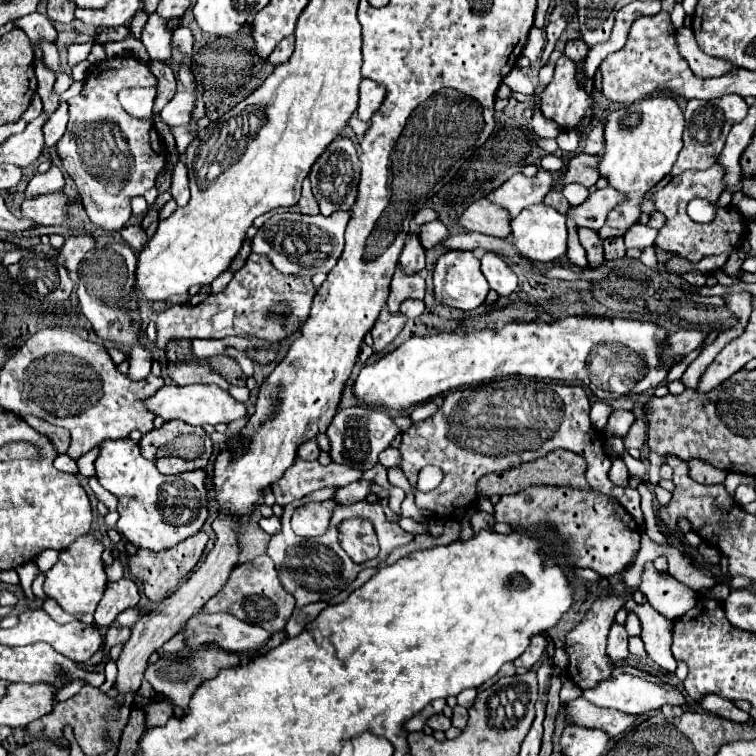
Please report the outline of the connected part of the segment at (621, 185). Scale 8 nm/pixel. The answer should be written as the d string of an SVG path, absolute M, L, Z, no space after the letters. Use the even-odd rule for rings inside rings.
M668 93L646 97L632 103L630 107L620 107L606 119L606 147L602 153L600 175L608 179L608 185L626 193L630 199L618 205L608 215L608 225L618 229L630 229L640 217L640 203L648 189L660 183L672 169L680 147L682 147L684 111L676 99Z

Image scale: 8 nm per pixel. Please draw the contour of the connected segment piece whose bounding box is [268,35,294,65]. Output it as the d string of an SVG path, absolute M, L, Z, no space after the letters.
M290 35L290 37L282 39L282 41L276 45L276 49L270 53L268 61L270 61L272 65L284 63L284 61L288 61L288 57L292 55L292 51L294 51L294 35Z

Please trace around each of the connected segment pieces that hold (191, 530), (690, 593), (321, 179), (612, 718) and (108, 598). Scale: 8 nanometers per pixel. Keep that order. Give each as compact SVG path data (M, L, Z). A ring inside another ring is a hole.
M128 437L106 439L100 445L96 471L98 483L118 497L120 519L116 523L116 531L138 549L164 551L174 547L182 539L198 533L208 517L204 507L206 471L198 469L180 475L162 475L152 461L146 461L140 455L140 447Z
M652 562L645 564L638 589L646 596L648 603L670 621L696 605L694 589L676 581L670 573L656 571Z
M338 137L330 147L320 155L320 159L314 163L310 171L310 183L314 199L320 207L320 213L324 217L336 213L336 211L350 211L356 203L358 195L358 181L360 181L360 159L356 153L356 147L352 139Z
M584 697L570 701L570 707L566 709L566 713L572 717L574 725L602 729L612 737L626 731L640 717L640 715L628 715L624 711L616 711L616 709L596 707L592 703L586 703Z
M124 577L116 583L108 583L102 601L96 607L94 613L94 621L98 627L110 627L116 619L118 613L122 613L128 607L136 607L140 601L140 593L138 593L138 585Z

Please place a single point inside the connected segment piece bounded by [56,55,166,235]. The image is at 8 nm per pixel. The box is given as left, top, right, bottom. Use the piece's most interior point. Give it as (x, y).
(90, 150)

